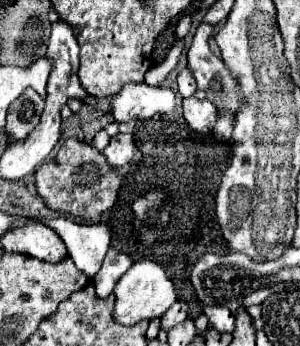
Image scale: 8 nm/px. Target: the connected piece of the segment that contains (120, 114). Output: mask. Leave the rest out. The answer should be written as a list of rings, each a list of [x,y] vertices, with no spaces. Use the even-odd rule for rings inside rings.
[[[128,83],[114,99],[110,113],[118,123],[132,121],[132,119],[152,119],[154,115],[166,115],[176,109],[176,93],[168,87],[150,87],[146,83]]]

